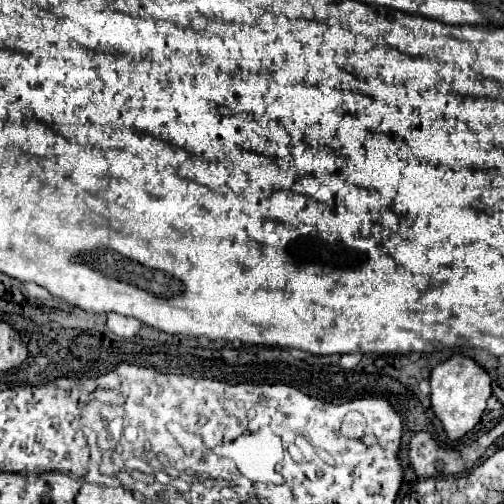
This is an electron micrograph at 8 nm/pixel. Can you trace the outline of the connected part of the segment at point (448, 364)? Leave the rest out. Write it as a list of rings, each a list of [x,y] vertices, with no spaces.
[[[455,354],[431,370],[429,384],[431,384],[431,408],[435,416],[441,420],[447,438],[449,440],[463,438],[481,420],[485,412],[485,402],[491,396],[491,380],[487,372],[479,364],[475,364],[473,358]]]

